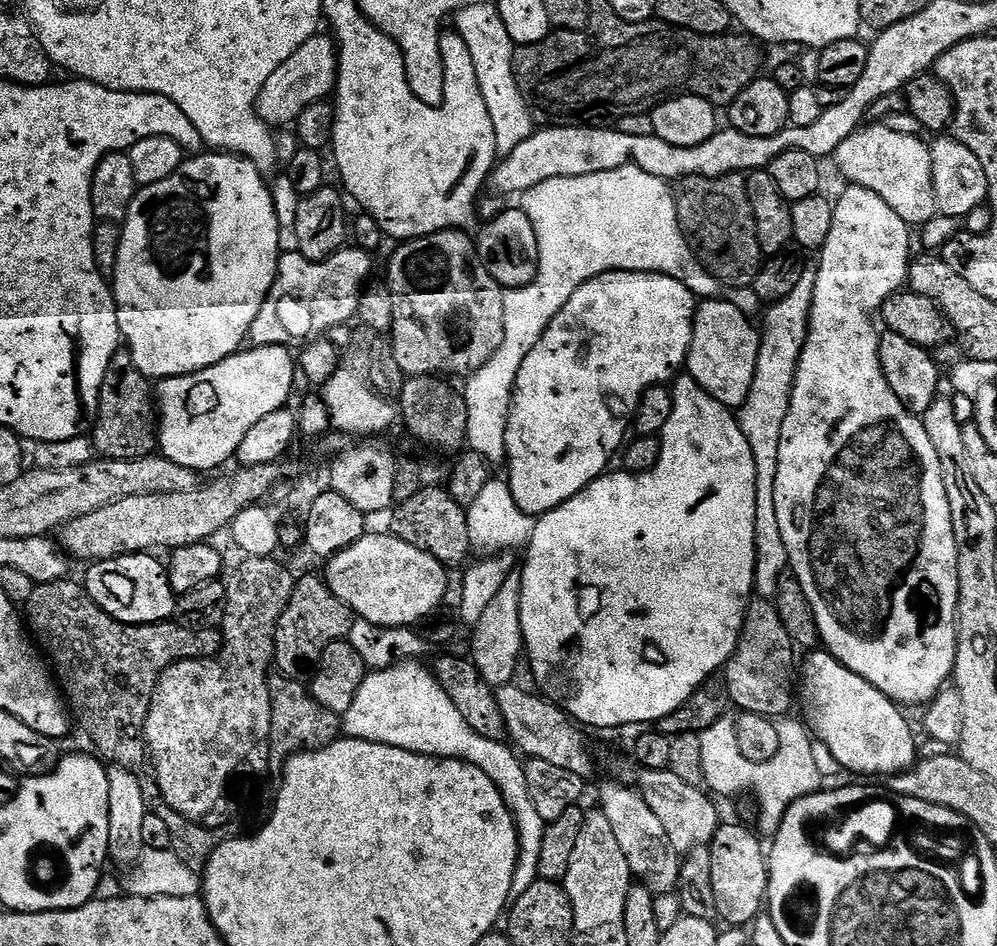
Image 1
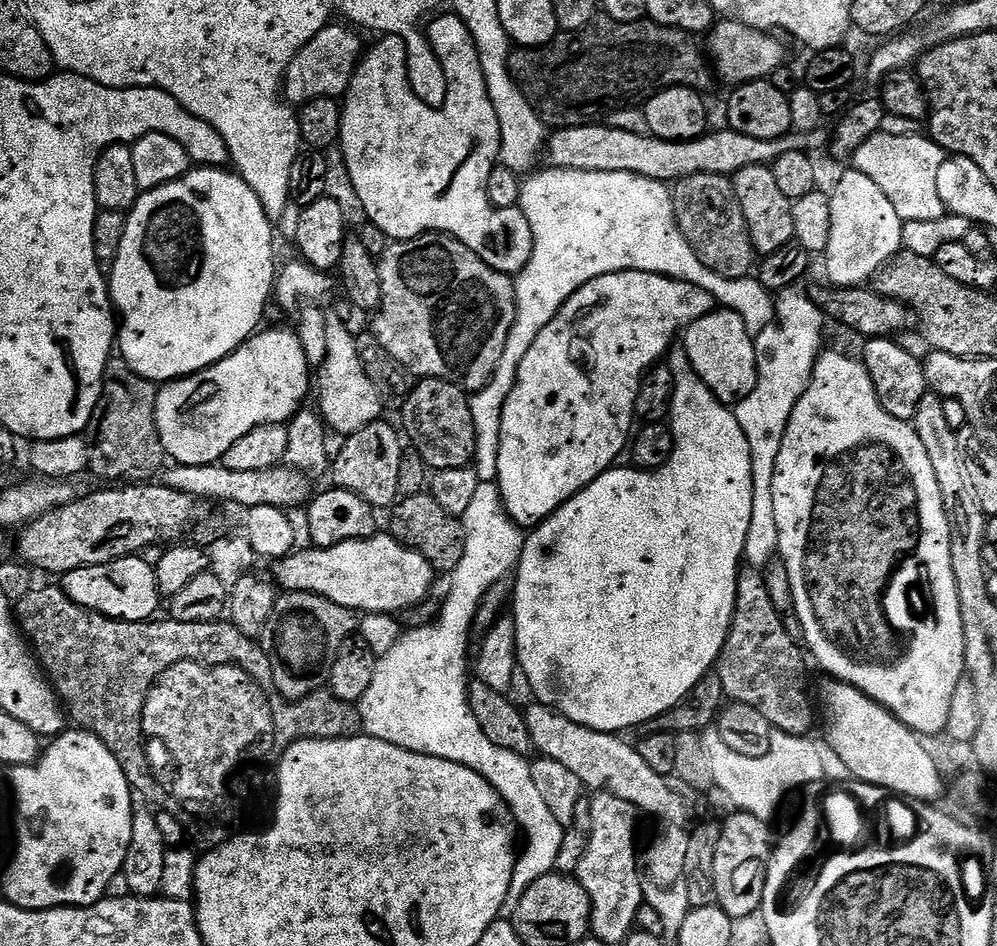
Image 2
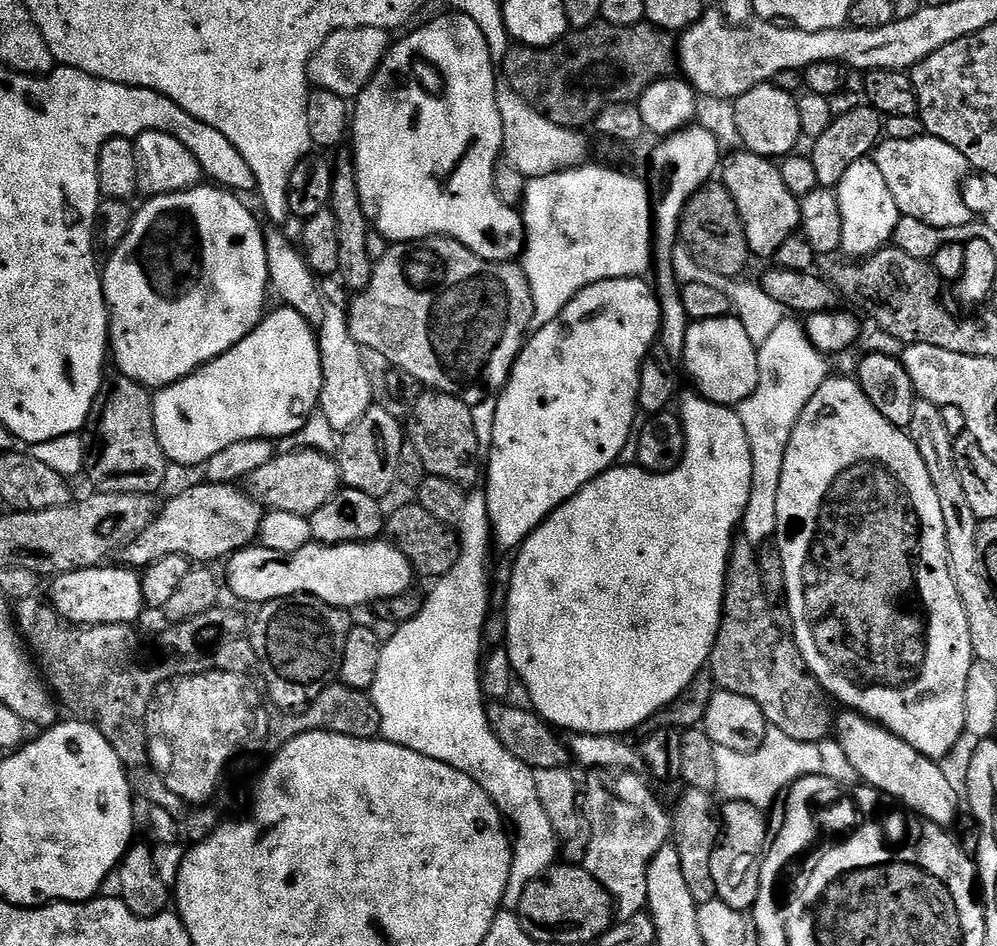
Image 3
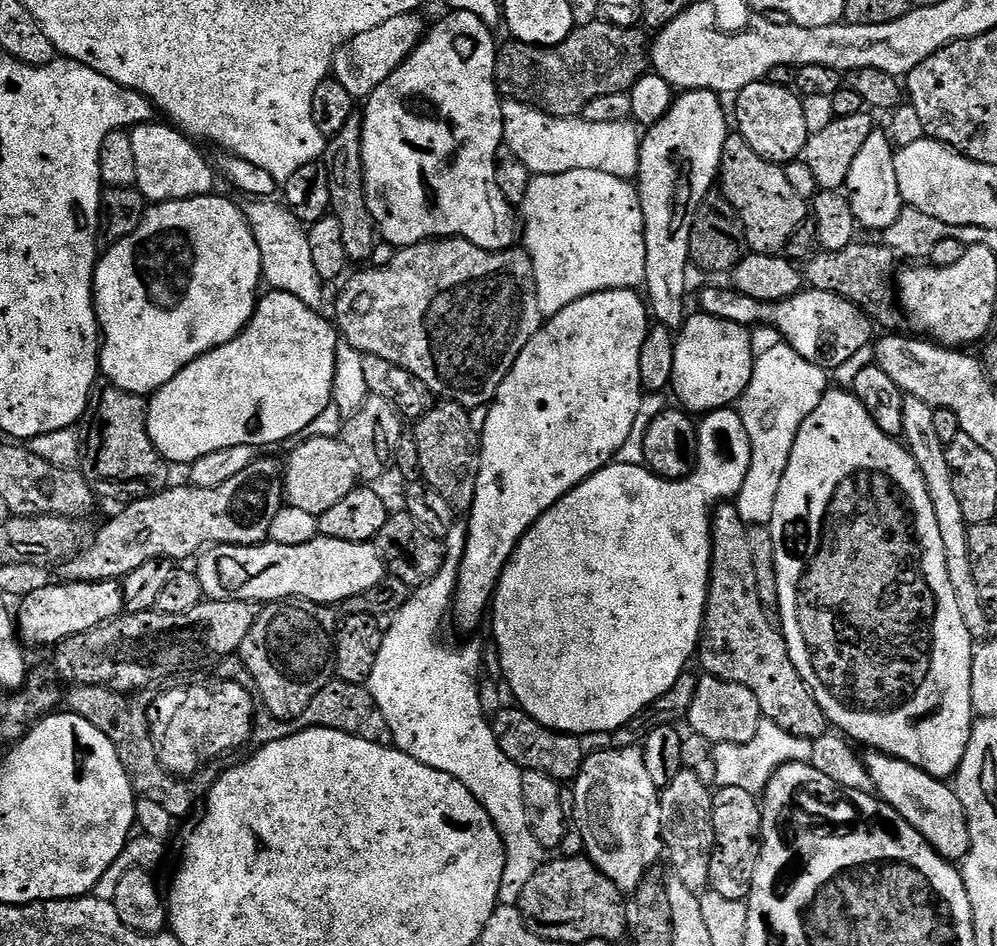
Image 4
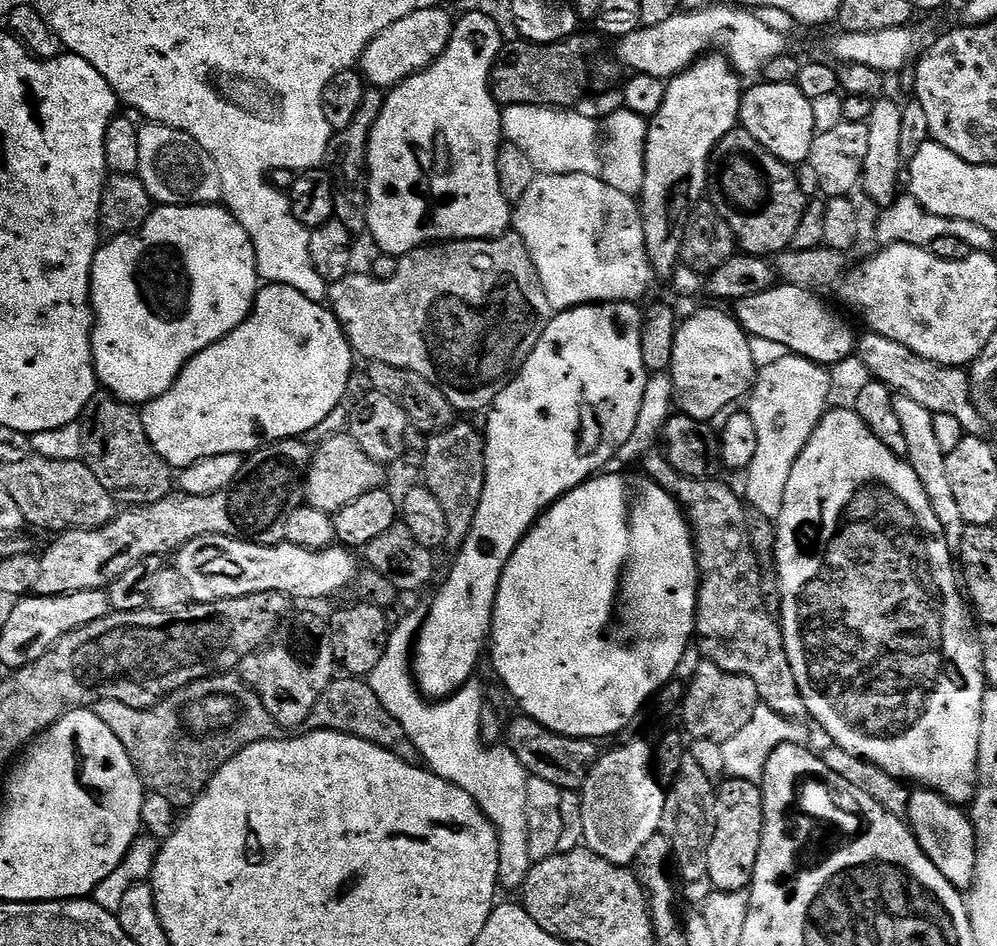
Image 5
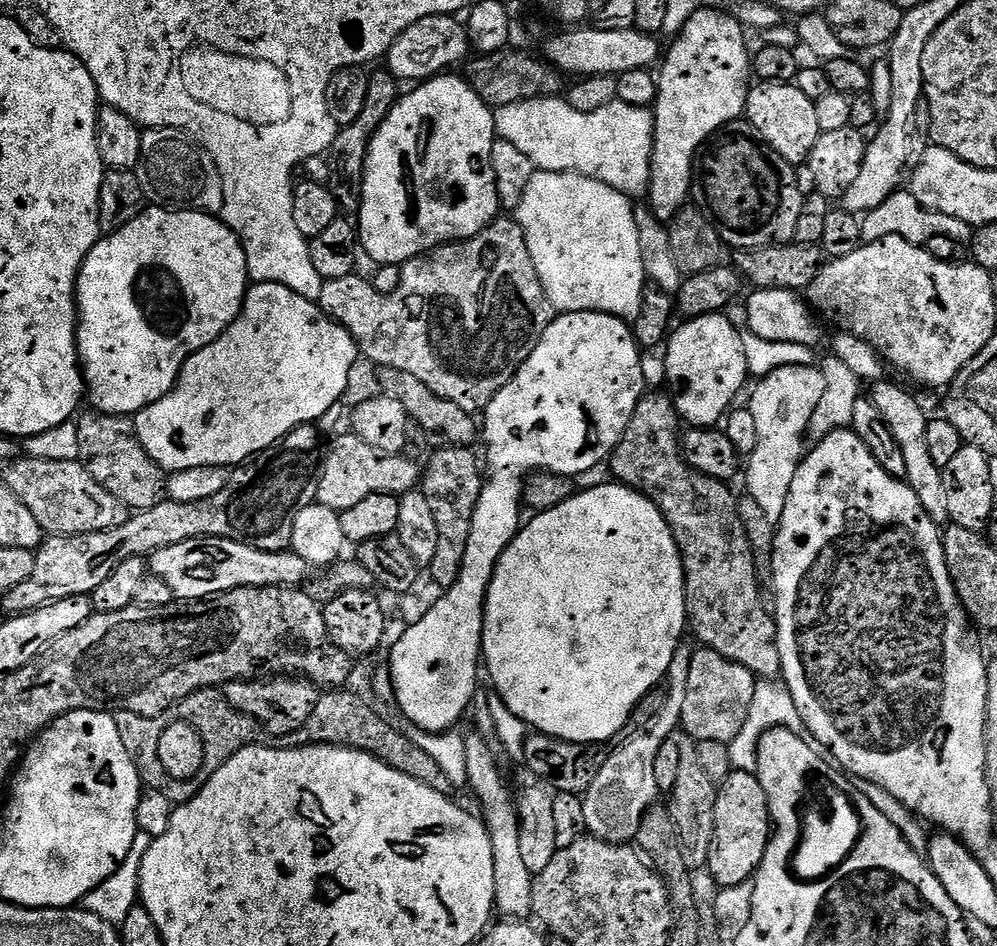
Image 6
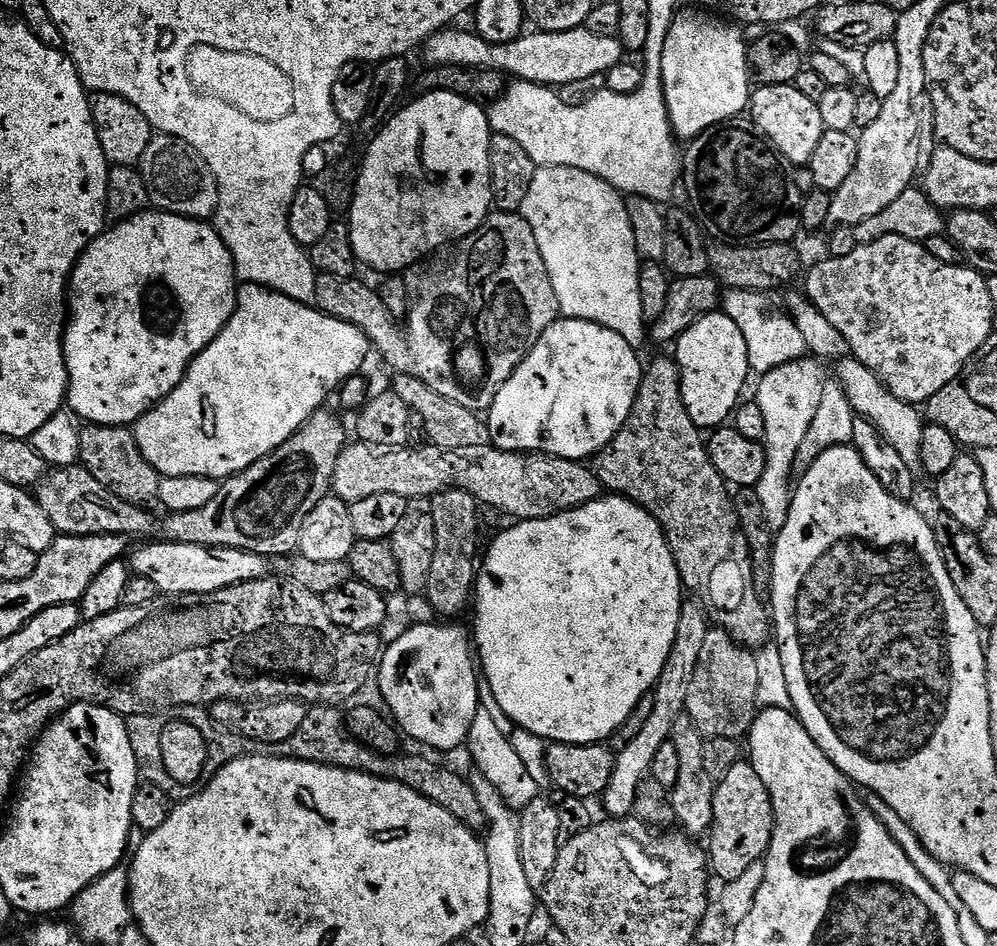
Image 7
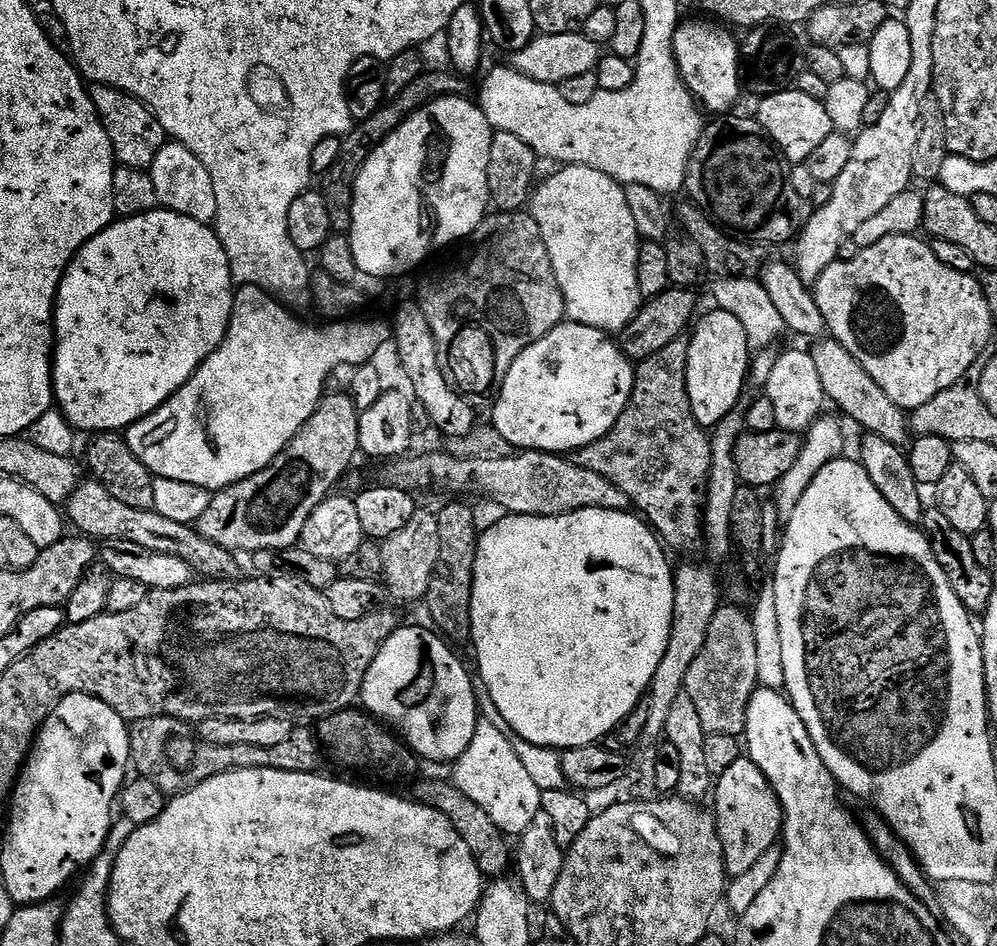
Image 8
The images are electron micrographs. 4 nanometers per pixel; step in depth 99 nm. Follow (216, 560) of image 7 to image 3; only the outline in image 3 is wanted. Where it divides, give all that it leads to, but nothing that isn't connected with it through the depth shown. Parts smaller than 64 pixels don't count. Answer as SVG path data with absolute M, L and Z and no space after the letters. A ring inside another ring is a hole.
M377 538L366 544L318 544L310 543L307 544L302 550L297 552L291 552L289 556L286 554L278 554L274 550L269 548L261 548L259 546L249 546L247 548L241 548L238 552L233 552L231 556L227 557L226 565L228 564L228 584L226 580L226 588L233 592L240 600L249 600L253 606L259 606L262 604L269 604L271 600L282 600L285 598L295 598L297 596L313 596L315 600L321 600L327 604L332 604L336 608L342 608L345 610L353 610L359 604L366 604L366 606L371 605L373 601L380 599L390 599L396 595L402 595L409 588L413 587L414 584L414 573L410 562L406 562L404 557L399 550L397 550L391 543L385 542L383 539Z

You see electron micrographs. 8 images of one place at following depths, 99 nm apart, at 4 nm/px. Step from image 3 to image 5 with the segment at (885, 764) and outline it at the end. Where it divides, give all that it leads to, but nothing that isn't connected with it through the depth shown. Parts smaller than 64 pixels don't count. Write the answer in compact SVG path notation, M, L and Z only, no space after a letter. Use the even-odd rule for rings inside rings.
M921 787L908 798L907 823L922 846L926 858L942 870L942 878L955 888L968 890L976 878L976 831L971 815L961 805L951 804L945 796L930 788Z

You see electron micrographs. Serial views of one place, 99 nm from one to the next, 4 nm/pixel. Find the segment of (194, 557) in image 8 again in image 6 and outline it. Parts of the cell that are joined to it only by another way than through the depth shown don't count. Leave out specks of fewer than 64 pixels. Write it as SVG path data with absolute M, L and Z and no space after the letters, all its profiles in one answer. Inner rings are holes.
M17 458L3 465L2 483L10 486L14 494L38 518L38 526L48 536L77 536L87 532L114 530L122 526L130 515L130 509L106 486L102 486L88 473L80 460L50 462Z

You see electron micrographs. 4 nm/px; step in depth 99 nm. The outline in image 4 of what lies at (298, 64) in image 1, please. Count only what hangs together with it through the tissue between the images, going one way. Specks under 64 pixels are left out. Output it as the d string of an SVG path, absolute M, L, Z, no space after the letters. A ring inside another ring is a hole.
M400 17L358 34L336 52L333 60L333 79L342 83L354 100L366 100L374 90L388 80L394 70L399 68L417 49L435 21L416 20L420 18Z

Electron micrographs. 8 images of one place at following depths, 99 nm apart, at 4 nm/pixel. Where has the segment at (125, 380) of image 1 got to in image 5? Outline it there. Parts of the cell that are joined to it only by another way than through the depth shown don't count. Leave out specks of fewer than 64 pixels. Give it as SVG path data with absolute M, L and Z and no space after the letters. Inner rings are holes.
M97 394L86 406L82 417L83 461L117 502L124 506L153 504L173 495L174 469L154 450L146 438L146 426L133 405L111 394Z

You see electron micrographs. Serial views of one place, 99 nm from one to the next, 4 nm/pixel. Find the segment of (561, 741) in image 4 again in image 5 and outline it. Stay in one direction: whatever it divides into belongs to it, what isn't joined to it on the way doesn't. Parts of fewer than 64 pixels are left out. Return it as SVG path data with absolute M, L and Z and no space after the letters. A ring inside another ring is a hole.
M519 719L507 721L506 747L522 762L529 776L546 778L546 782L554 782L561 790L583 788L590 770L602 755L601 749L596 749L597 741L582 736L563 736L542 727L536 720Z

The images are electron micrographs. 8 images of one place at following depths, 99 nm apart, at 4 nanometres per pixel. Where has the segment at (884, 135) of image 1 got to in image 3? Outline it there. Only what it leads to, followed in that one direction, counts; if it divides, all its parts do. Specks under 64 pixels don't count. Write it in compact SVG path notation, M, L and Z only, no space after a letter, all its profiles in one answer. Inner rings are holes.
M927 134L913 140L884 138L874 149L874 159L898 202L901 216L918 218L935 228L962 226L973 219L962 191L962 181L969 175L970 165L954 146Z

